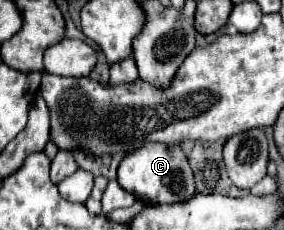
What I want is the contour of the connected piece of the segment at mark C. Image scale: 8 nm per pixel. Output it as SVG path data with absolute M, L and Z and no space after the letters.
M146 142L146 146L126 154L118 166L118 184L146 204L184 202L196 194L192 168L186 154L178 146L166 146L160 142Z

